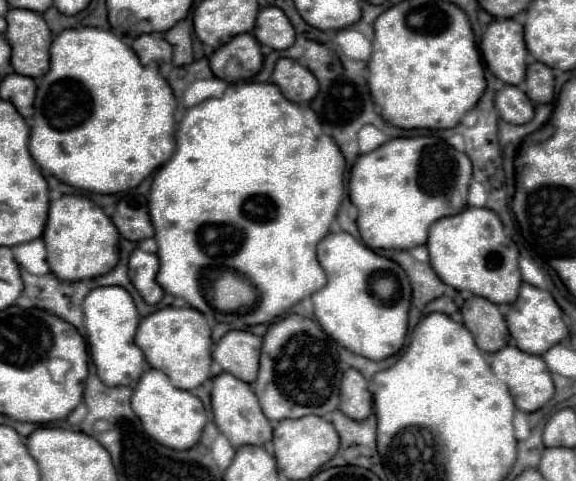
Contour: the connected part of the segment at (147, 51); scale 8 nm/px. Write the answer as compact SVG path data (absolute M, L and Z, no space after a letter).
M144 33L136 37L132 41L132 49L136 49L136 55L140 57L140 61L144 61L144 65L150 61L168 63L172 59L172 45L156 33Z

